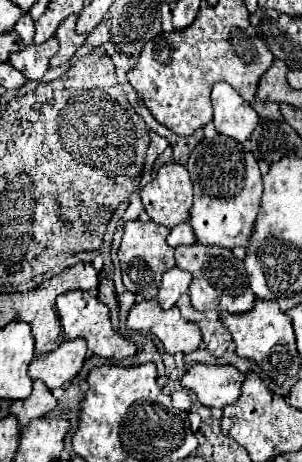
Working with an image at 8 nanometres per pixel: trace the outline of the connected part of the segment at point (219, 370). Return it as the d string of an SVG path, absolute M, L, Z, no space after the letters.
M199 362L185 372L185 376L181 378L181 386L193 390L203 406L223 408L227 404L235 404L243 380L245 376L231 364L209 366Z

